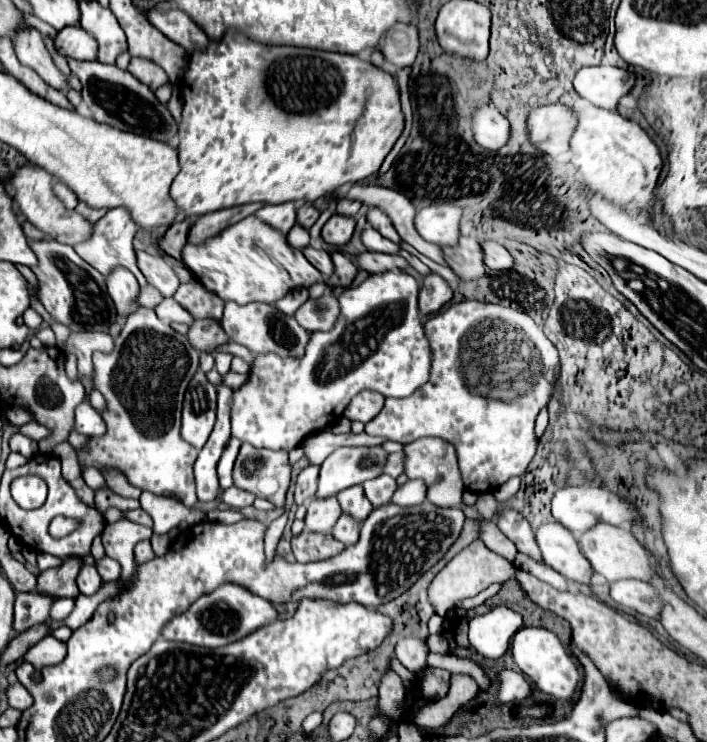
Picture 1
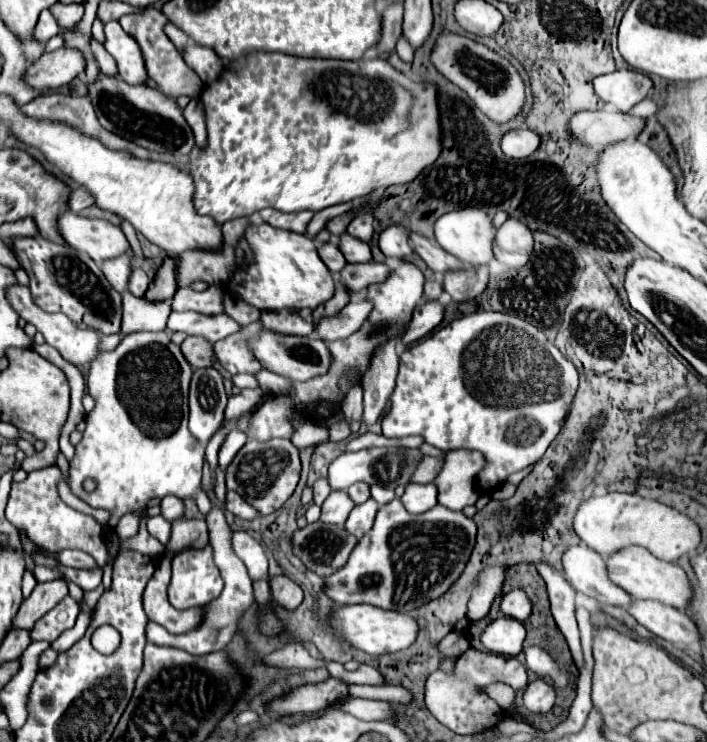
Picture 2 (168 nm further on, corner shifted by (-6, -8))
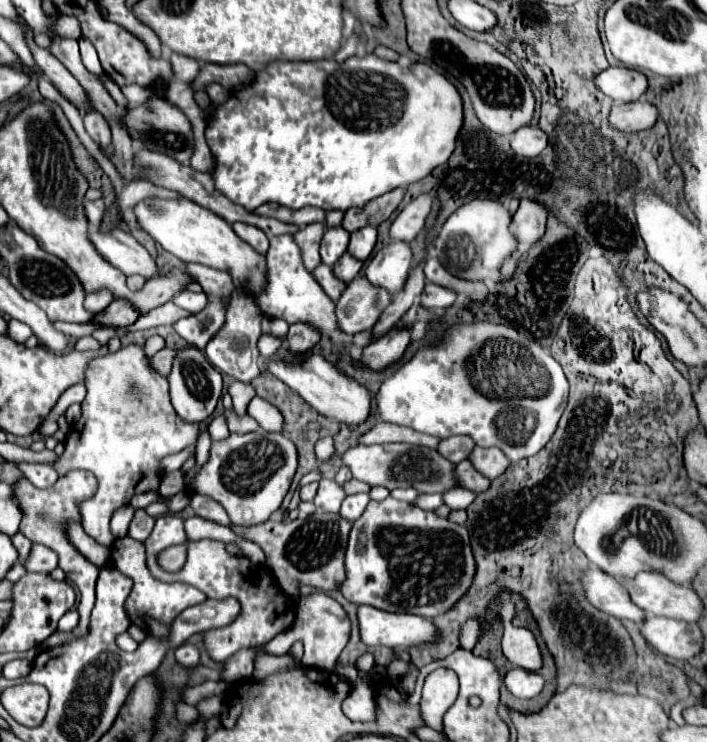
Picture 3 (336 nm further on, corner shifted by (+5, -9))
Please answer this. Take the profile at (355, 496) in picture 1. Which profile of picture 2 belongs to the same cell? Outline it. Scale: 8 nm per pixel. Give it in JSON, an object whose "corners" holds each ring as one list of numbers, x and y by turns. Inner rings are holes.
{"corners":[[354,484,348,488,348,496,352,498,354,504,364,504,370,498,370,488,368,484]]}

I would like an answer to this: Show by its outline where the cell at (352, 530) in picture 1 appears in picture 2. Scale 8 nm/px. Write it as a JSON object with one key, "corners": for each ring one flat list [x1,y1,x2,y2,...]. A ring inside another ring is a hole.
{"corners":[[370,498,368,502,360,504,360,506,354,506,354,510,350,512,344,528,346,528,348,532,352,532,352,536,356,536,356,538,364,536,364,534,372,528,376,510,378,510,378,504,376,504,372,498]]}

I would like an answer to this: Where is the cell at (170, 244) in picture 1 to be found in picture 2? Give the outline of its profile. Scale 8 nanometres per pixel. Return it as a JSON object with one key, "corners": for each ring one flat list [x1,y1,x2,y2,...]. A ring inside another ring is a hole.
{"corners":[[166,256,162,262,162,268,158,270,154,282,150,284,146,298,148,300,170,300,174,292,178,290,178,280,176,280,176,258]]}

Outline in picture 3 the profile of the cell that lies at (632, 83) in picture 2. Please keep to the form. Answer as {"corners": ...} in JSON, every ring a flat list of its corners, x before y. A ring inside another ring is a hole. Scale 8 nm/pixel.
{"corners":[[609,67,595,77,595,83,615,103,637,101,647,91,647,77,627,67]]}

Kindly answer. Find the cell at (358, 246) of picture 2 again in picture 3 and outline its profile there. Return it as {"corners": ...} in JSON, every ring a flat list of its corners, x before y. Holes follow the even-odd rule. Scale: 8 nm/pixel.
{"corners":[[345,253,345,255,341,255,341,259,333,265,333,273,337,275,339,281,349,283,349,281,353,281,353,279,359,275,361,265,363,265,361,261,357,261,357,259,351,257,349,253]]}

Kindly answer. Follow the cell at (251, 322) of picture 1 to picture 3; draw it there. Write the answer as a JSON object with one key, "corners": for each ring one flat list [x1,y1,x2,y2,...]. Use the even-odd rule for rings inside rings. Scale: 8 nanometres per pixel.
{"corners":[[311,355,301,363,273,361,273,363,269,363,269,371,277,379,281,379,285,385,289,385,295,393,299,393,313,409,317,409,321,415,325,415,329,419,337,419,339,423,347,423,347,425,361,425,371,415,369,391,365,387,361,387,355,379,349,379,343,373,339,373,321,355]]}

